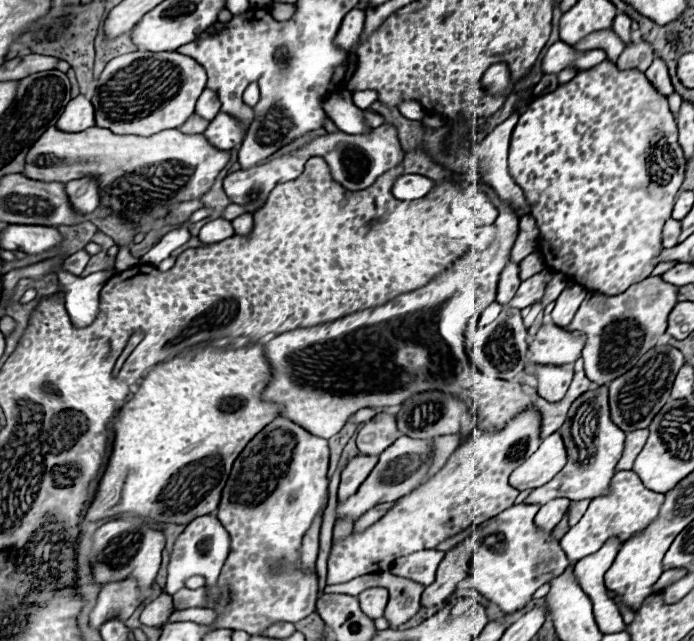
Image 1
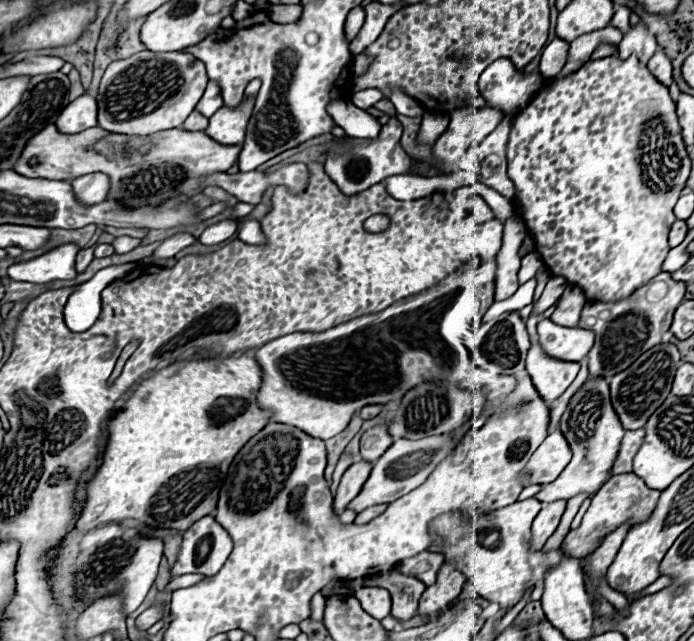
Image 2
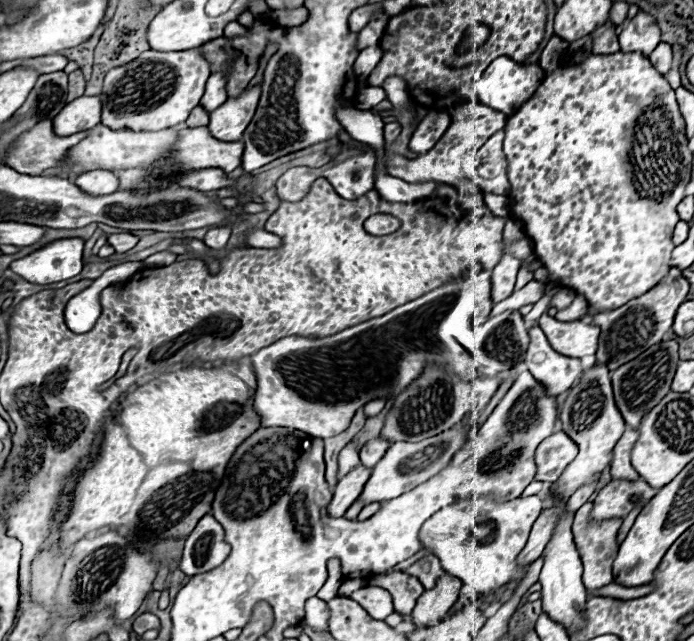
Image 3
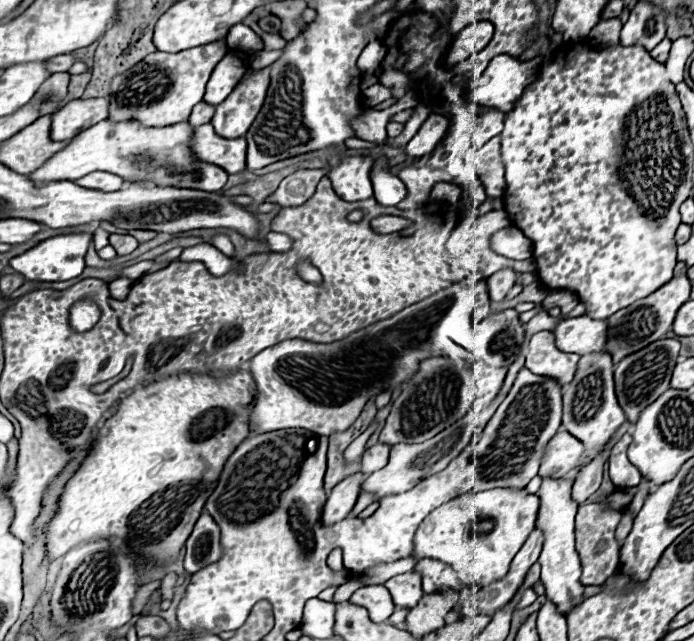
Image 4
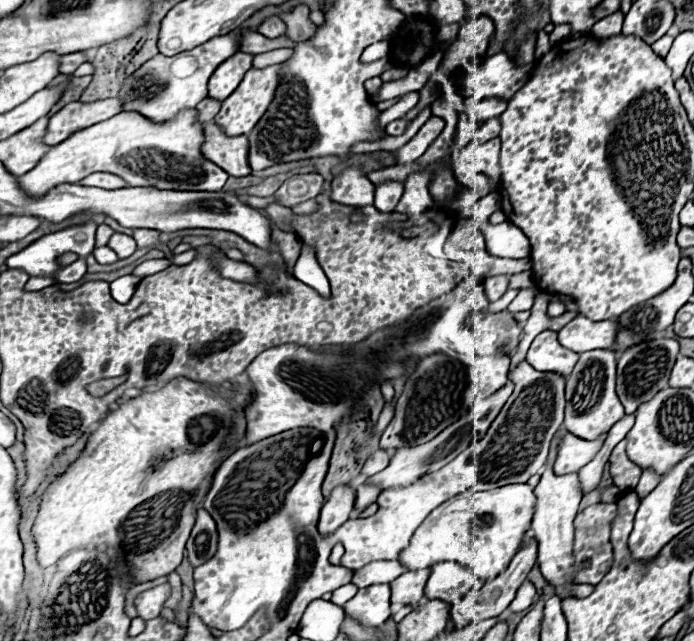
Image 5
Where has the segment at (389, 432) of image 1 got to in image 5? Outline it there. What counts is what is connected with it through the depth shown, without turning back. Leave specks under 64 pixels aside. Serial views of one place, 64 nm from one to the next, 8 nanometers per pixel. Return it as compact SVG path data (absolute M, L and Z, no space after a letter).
M378 448L378 450L366 460L366 464L364 464L364 468L362 468L362 476L366 476L366 478L368 478L368 476L374 476L376 472L384 470L384 468L388 466L388 462L390 462L390 452Z

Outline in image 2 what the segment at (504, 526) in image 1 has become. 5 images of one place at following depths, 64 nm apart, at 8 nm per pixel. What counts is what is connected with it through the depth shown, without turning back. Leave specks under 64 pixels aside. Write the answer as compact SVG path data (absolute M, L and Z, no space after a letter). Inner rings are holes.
M526 498L504 508L486 512L480 518L470 518L460 512L446 512L436 516L436 520L428 524L428 530L430 534L436 534L436 542L442 544L440 552L444 554L444 564L458 568L466 576L468 586L486 600L498 602L500 608L512 608L524 596L524 592L538 582L534 580L534 572L540 568L540 564L558 562L556 552L544 554L542 550L530 552L528 548L530 526L540 508L542 502L538 502L536 498ZM480 528L496 528L496 532L500 534L498 542L494 546L480 546L474 540L474 532Z

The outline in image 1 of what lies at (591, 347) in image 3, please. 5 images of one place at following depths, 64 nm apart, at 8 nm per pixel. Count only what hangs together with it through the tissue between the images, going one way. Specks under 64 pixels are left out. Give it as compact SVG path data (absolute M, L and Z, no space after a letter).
M542 324L530 342L530 360L538 364L574 364L586 344L586 334L568 332L556 324Z

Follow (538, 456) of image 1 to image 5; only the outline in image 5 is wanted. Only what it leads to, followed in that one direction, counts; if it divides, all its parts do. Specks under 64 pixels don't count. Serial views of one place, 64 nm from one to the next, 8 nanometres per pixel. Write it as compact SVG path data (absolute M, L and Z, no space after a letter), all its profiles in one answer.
M566 434L558 448L558 458L554 462L556 474L568 474L578 472L582 466L586 466L602 448L606 436L600 436L598 440L580 440L578 436Z

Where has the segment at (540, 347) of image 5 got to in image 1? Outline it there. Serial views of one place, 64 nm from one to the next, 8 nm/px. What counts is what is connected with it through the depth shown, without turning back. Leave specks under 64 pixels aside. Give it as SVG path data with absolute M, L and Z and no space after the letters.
M528 364L526 366L532 376L538 380L538 396L542 396L548 402L558 402L572 382L574 368L572 366L546 366L546 364Z

